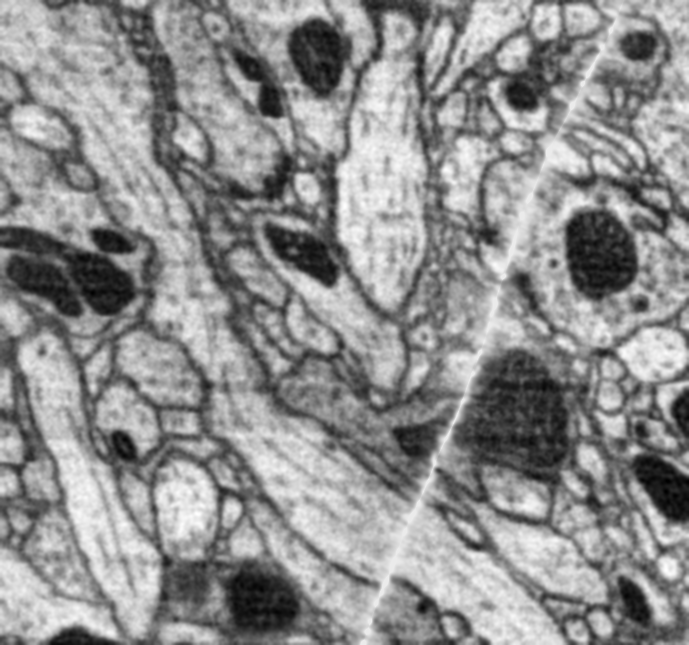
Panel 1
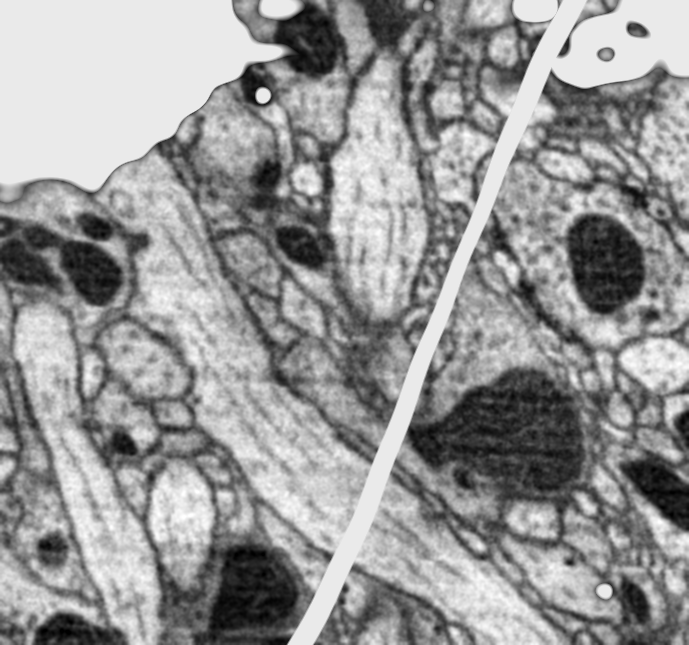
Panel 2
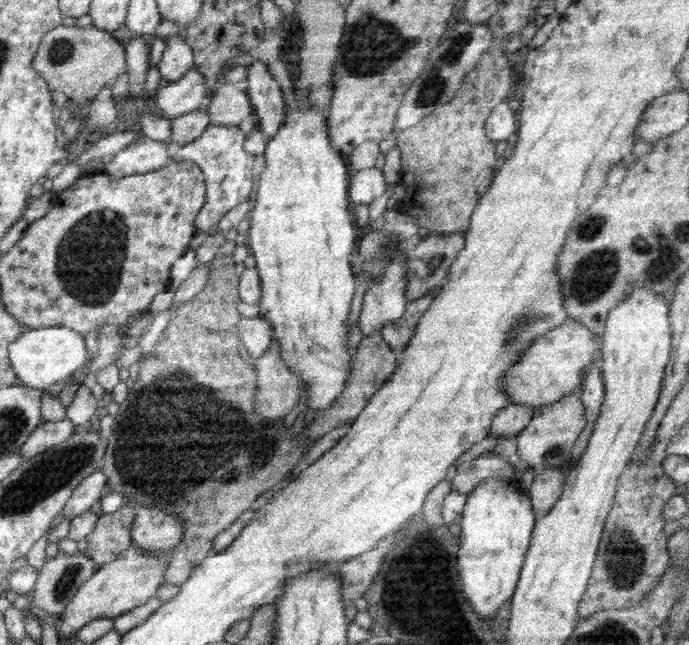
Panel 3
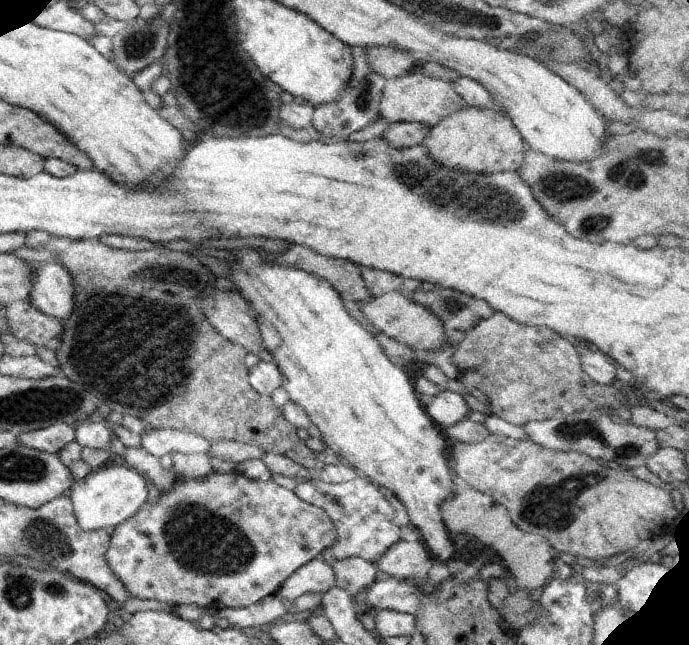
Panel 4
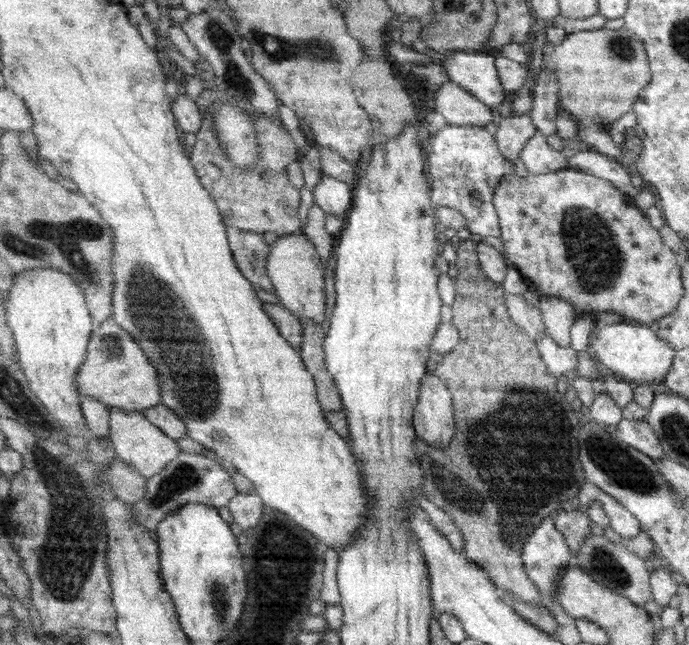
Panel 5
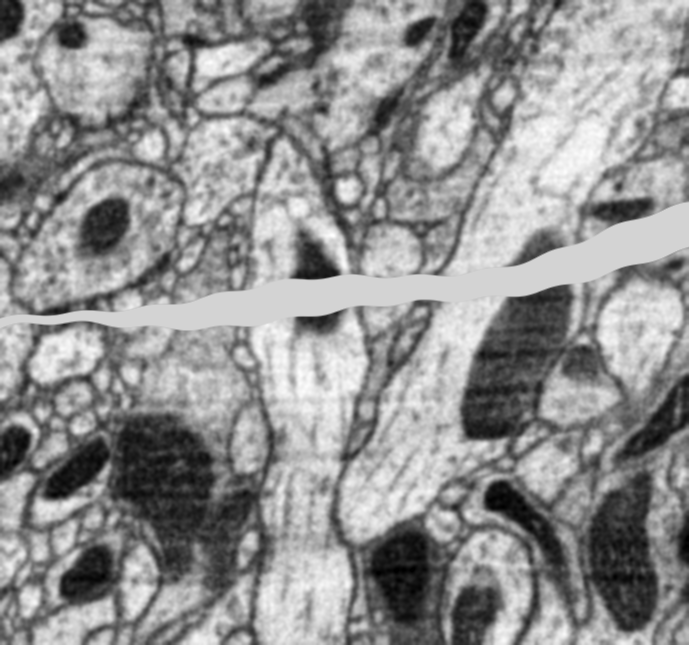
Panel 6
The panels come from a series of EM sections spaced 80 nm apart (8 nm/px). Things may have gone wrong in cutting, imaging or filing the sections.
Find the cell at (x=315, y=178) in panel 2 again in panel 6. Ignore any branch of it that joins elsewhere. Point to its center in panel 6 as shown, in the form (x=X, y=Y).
(x=344, y=190)

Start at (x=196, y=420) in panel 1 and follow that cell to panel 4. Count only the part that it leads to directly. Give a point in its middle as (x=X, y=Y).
(x=399, y=135)

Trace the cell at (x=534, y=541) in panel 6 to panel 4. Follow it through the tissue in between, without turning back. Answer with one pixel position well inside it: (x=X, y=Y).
(x=357, y=107)

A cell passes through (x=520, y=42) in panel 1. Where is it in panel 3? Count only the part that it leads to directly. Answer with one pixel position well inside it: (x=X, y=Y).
(x=176, y=58)

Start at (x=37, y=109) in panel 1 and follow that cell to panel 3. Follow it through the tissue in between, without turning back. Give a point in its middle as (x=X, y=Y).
(x=668, y=113)

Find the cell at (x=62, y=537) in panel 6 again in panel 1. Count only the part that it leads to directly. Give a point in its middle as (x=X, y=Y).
(x=591, y=457)

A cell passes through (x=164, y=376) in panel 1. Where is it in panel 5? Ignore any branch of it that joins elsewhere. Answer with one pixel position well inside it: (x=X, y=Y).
(x=118, y=372)

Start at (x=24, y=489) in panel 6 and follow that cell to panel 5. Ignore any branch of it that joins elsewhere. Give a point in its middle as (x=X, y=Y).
(x=686, y=482)

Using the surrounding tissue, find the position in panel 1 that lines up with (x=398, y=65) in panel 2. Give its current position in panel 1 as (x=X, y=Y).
(x=406, y=77)

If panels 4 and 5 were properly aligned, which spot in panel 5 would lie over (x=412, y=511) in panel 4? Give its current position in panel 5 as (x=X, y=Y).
(x=422, y=138)

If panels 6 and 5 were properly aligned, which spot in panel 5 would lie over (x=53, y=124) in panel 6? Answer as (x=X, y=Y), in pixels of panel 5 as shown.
(x=634, y=134)

